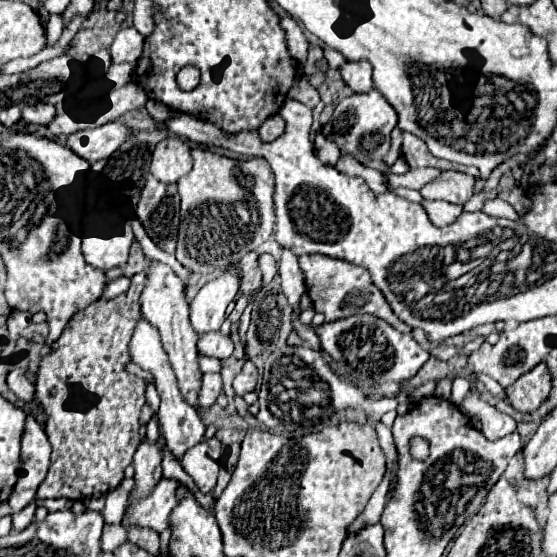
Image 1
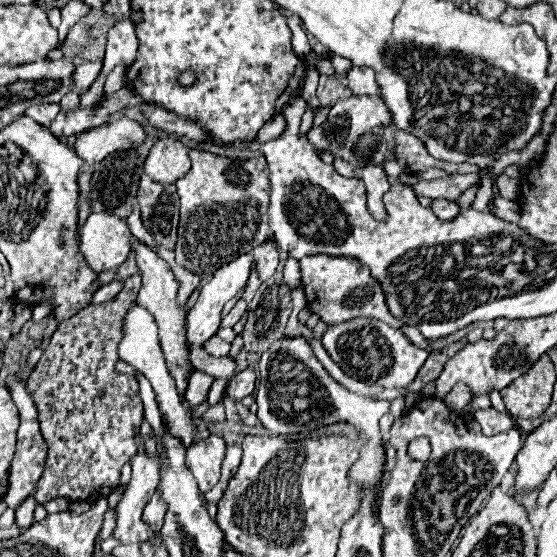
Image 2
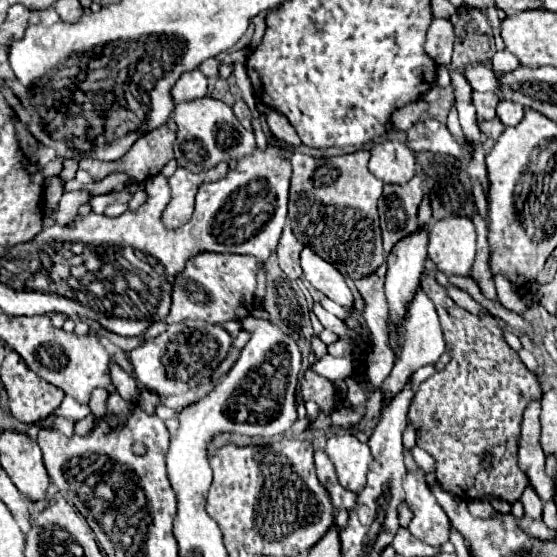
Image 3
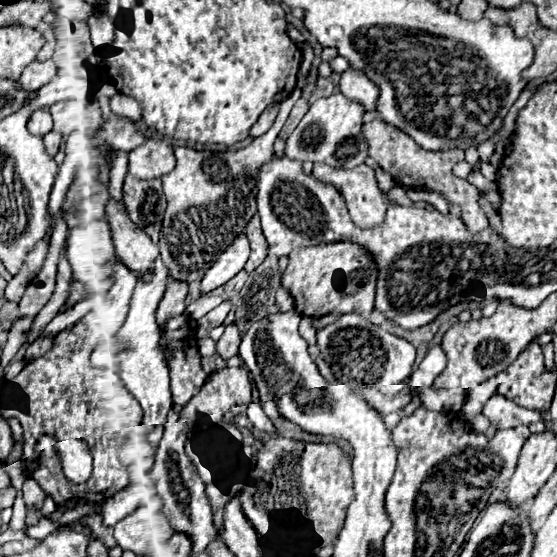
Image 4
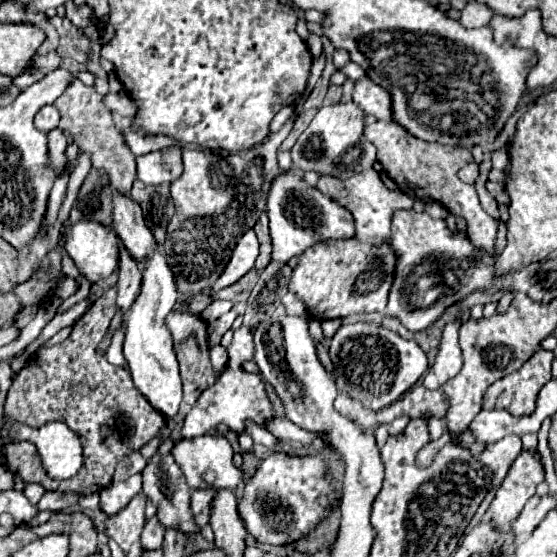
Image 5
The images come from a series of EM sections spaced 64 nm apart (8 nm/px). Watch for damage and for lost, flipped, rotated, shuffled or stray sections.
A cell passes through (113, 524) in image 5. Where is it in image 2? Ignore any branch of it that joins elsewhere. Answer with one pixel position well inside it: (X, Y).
(129, 527)

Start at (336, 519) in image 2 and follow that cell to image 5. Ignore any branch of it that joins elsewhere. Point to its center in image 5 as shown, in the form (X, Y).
(290, 494)

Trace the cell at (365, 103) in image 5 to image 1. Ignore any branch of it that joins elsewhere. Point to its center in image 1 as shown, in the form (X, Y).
(358, 76)

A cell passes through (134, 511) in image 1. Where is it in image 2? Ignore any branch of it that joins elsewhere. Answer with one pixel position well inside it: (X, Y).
(153, 515)

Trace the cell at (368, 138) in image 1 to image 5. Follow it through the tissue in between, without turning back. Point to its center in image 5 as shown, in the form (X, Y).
(334, 145)

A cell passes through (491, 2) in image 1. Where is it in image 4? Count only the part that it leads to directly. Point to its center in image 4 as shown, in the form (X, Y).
(471, 9)

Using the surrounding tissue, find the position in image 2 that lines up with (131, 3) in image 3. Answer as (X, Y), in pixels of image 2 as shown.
(425, 3)

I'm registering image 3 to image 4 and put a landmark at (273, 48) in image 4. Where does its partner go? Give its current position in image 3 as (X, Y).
(272, 52)

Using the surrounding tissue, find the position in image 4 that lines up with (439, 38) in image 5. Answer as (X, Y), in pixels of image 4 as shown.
(428, 34)

